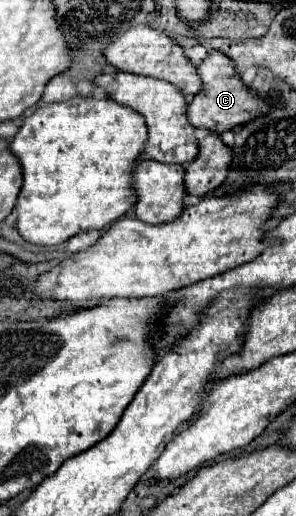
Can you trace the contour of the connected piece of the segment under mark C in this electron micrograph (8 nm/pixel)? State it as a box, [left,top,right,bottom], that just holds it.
[188,51,272,133]

